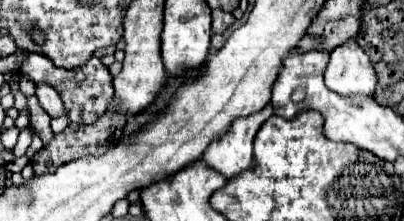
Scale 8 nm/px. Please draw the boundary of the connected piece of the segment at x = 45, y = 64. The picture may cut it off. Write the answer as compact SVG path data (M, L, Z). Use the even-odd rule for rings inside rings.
M24 52L24 58L20 62L16 76L26 76L34 84L42 84L42 82L50 84L62 96L70 122L78 122L78 124L94 124L106 112L106 108L114 96L114 88L110 84L112 76L110 76L108 68L96 56L90 58L82 68L64 70L64 68L54 68L54 64L46 56L40 56L34 52Z

